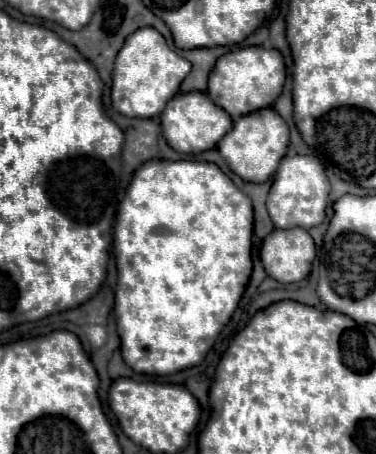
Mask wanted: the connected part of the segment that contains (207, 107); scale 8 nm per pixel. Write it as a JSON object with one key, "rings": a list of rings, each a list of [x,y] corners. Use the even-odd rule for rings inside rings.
{"rings":[[[191,91],[191,93],[177,93],[161,113],[161,131],[167,143],[179,153],[201,153],[213,149],[221,137],[231,129],[231,117],[215,103],[211,103],[207,93]]]}

